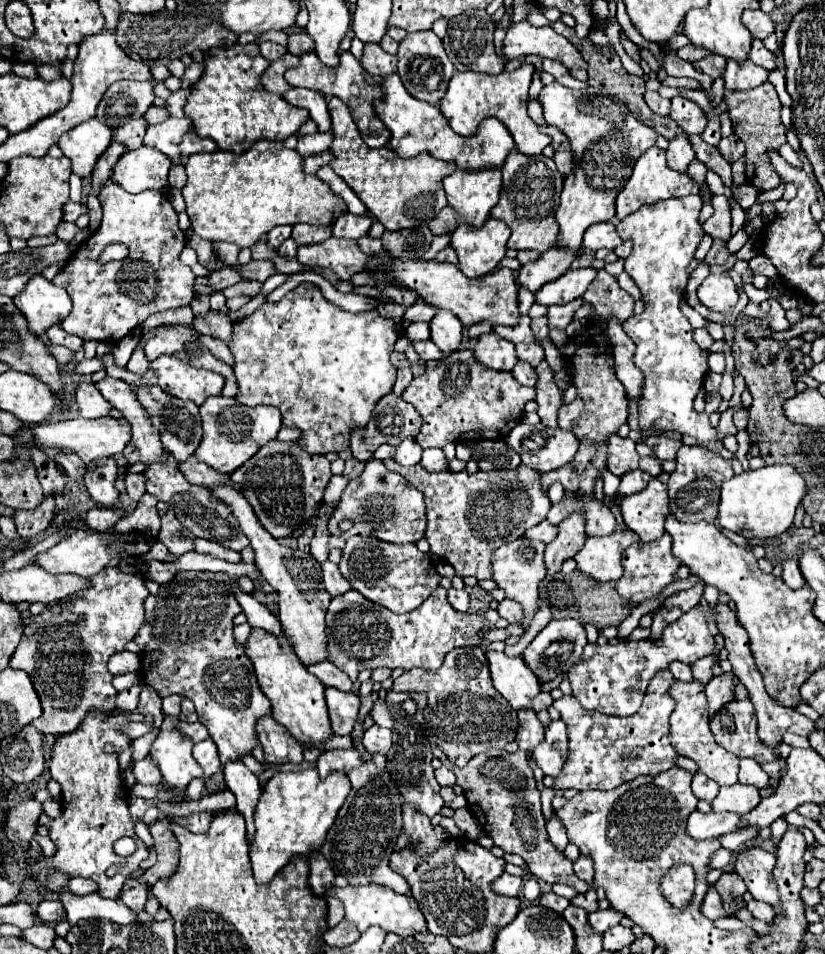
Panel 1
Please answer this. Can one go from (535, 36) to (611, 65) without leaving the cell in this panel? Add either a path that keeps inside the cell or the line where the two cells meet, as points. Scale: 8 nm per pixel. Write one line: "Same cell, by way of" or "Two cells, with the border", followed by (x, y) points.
Two cells, with the border (552, 27), (560, 35), (569, 39), (580, 50), (580, 53), (589, 65), (587, 70)

